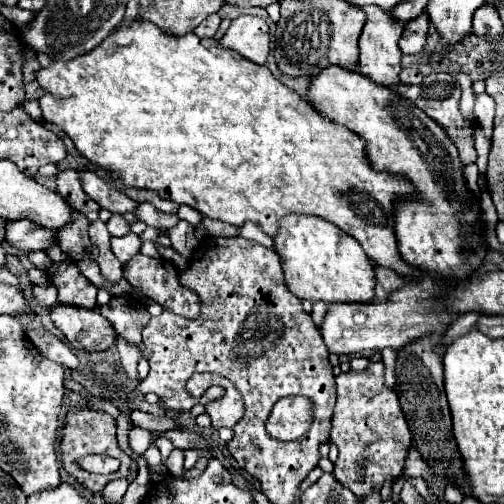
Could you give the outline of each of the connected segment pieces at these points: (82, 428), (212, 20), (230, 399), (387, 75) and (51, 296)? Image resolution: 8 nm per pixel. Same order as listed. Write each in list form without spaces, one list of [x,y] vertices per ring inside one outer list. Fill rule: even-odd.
[[[79,408],[79,410],[71,410],[67,414],[67,420],[65,420],[65,426],[63,426],[63,440],[61,440],[61,460],[63,460],[63,468],[75,476],[81,484],[85,484],[91,492],[99,492],[105,488],[105,484],[109,480],[117,480],[117,478],[125,478],[129,474],[129,464],[131,464],[131,458],[119,448],[117,444],[117,438],[115,438],[115,420],[105,414],[105,412],[95,412],[91,408]],[[87,454],[107,454],[107,456],[113,456],[121,462],[119,470],[109,474],[109,476],[101,476],[101,474],[91,474],[87,470],[83,470],[77,460],[81,456],[87,456]]]
[[[213,14],[213,16],[207,16],[193,32],[197,32],[197,36],[199,38],[213,38],[215,36],[215,32],[217,32],[217,28],[219,28],[219,22],[221,22],[221,18],[219,18],[219,14]]]
[[[213,376],[213,382],[225,388],[225,396],[217,402],[209,402],[207,414],[211,416],[213,428],[233,428],[245,414],[245,404],[241,394],[237,392],[237,388],[233,388],[231,380],[225,380],[223,376]]]
[[[365,6],[361,10],[367,14],[367,22],[365,22],[365,28],[359,36],[359,50],[361,50],[359,72],[363,76],[369,76],[377,84],[383,84],[383,86],[397,84],[397,76],[401,72],[401,68],[399,68],[399,62],[401,62],[399,38],[401,38],[401,32],[405,26],[397,18],[393,18],[389,12],[385,12],[377,6]]]
[[[53,284],[33,286],[33,296],[39,300],[39,304],[41,304],[43,308],[49,308],[51,304],[57,302],[57,290],[53,288]]]

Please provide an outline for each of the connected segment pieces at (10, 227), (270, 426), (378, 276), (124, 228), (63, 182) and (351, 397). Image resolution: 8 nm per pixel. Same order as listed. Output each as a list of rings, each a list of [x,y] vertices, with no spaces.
[[[19,220],[19,222],[7,222],[5,224],[5,238],[11,242],[15,248],[31,252],[31,250],[47,250],[55,242],[57,232],[39,228],[37,224],[29,220]]]
[[[303,396],[281,398],[267,420],[267,430],[277,440],[295,440],[311,424],[311,402]]]
[[[375,264],[375,298],[381,302],[385,298],[389,298],[389,294],[397,288],[401,288],[405,284],[405,278],[399,276],[395,270],[385,268],[385,266],[377,266]]]
[[[112,214],[111,218],[106,223],[106,226],[111,236],[124,236],[131,231],[130,224],[122,214]]]
[[[65,170],[57,176],[57,192],[61,196],[65,196],[65,200],[71,200],[79,210],[81,214],[87,216],[87,220],[97,220],[99,216],[99,204],[93,202],[85,192],[83,192],[83,186],[81,186],[81,180],[79,180],[79,172],[75,170]]]
[[[369,362],[363,372],[347,372],[337,376],[337,404],[333,412],[331,442],[339,448],[339,458],[335,462],[333,476],[347,486],[355,496],[367,496],[373,486],[379,486],[387,478],[399,478],[403,474],[403,460],[411,448],[411,432],[401,412],[397,394],[389,390],[383,382],[383,362]]]

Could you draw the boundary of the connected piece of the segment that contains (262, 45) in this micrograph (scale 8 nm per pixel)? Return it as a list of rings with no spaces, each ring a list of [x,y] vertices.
[[[243,14],[231,22],[221,38],[221,46],[239,52],[255,64],[265,64],[269,54],[269,26],[259,16]]]

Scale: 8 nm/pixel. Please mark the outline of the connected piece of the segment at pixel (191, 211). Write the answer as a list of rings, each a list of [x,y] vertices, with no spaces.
[[[181,206],[179,208],[179,212],[177,212],[177,216],[181,218],[181,220],[187,220],[189,224],[193,224],[193,226],[197,226],[197,224],[201,224],[201,212],[197,212],[195,208],[191,208],[191,206]]]

